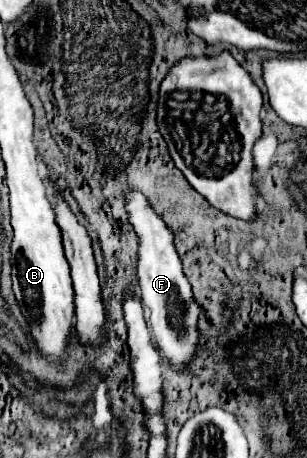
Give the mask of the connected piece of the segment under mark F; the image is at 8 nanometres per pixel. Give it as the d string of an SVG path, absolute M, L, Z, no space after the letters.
M127 185L125 193L125 211L129 215L129 223L133 225L139 239L139 265L137 265L137 293L143 305L149 309L149 327L153 339L159 347L159 353L169 361L171 371L185 373L193 365L199 353L199 337L201 331L197 327L201 307L193 299L191 285L183 273L181 259L175 251L175 235L167 229L167 223L155 213L149 199L139 191Z

